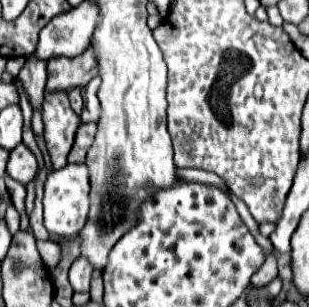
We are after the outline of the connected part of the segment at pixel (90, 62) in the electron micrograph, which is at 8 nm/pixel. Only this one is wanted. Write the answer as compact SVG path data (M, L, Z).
M87 48L75 58L51 58L47 60L47 84L45 92L69 92L83 88L93 76L99 74L93 50Z

